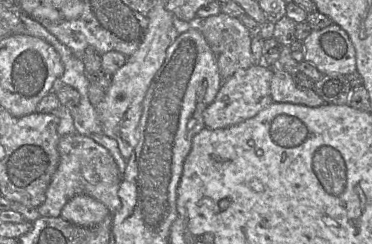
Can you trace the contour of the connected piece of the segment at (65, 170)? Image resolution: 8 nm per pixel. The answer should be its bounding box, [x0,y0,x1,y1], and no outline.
[37,132,122,217]

